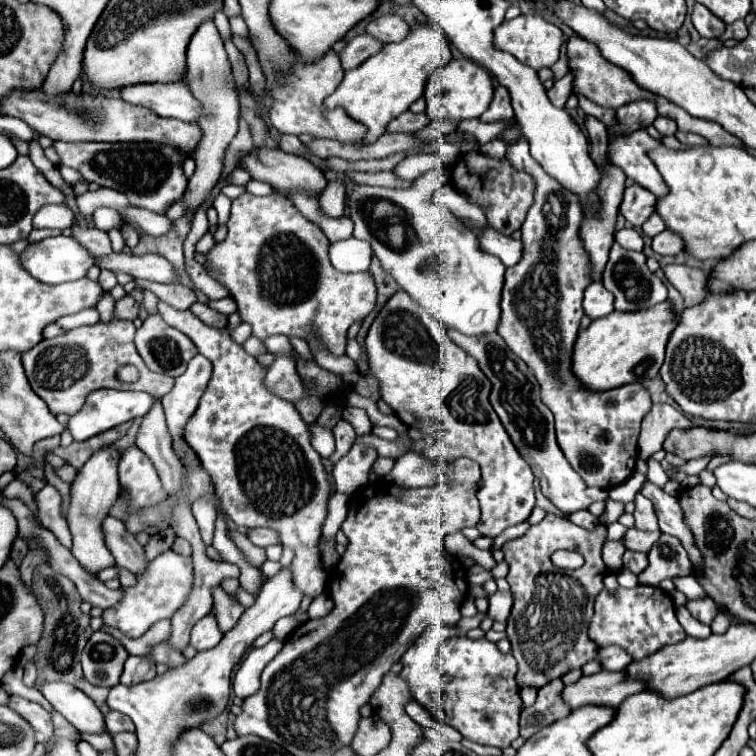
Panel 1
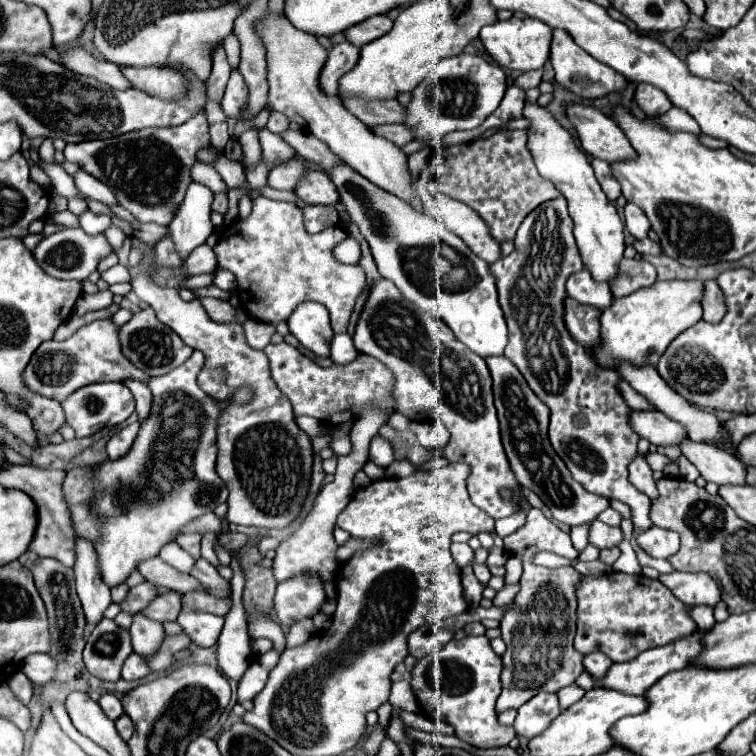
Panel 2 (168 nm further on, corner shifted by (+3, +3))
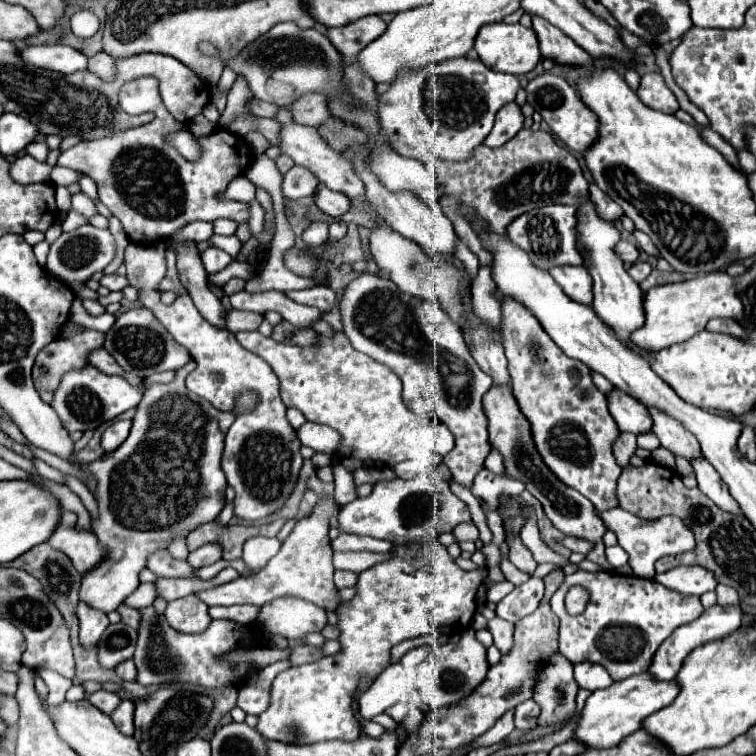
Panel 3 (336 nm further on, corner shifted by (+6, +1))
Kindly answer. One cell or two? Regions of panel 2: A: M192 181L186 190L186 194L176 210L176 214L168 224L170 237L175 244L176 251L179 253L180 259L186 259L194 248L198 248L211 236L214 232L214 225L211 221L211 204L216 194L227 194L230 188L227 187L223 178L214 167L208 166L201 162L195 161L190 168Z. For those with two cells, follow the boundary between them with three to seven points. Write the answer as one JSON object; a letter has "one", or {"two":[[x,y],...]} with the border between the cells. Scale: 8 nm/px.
{"A":{"two":[[192,181],[201,181],[214,194]]}}

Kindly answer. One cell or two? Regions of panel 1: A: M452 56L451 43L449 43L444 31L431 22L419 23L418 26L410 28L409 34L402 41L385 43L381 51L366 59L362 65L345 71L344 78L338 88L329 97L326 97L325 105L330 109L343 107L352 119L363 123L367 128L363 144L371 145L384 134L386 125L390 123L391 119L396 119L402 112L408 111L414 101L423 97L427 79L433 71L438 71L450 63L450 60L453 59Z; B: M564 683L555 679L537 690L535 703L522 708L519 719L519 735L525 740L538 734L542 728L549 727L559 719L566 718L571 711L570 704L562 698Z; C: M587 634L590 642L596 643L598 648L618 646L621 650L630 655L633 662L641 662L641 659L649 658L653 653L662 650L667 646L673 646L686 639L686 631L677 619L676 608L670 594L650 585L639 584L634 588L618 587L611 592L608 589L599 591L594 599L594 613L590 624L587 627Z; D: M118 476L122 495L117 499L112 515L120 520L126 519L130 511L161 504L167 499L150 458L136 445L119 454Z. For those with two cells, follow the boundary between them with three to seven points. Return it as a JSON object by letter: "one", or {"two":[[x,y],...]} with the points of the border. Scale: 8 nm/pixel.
{"A":"one","B":"one","C":"one","D":"one"}

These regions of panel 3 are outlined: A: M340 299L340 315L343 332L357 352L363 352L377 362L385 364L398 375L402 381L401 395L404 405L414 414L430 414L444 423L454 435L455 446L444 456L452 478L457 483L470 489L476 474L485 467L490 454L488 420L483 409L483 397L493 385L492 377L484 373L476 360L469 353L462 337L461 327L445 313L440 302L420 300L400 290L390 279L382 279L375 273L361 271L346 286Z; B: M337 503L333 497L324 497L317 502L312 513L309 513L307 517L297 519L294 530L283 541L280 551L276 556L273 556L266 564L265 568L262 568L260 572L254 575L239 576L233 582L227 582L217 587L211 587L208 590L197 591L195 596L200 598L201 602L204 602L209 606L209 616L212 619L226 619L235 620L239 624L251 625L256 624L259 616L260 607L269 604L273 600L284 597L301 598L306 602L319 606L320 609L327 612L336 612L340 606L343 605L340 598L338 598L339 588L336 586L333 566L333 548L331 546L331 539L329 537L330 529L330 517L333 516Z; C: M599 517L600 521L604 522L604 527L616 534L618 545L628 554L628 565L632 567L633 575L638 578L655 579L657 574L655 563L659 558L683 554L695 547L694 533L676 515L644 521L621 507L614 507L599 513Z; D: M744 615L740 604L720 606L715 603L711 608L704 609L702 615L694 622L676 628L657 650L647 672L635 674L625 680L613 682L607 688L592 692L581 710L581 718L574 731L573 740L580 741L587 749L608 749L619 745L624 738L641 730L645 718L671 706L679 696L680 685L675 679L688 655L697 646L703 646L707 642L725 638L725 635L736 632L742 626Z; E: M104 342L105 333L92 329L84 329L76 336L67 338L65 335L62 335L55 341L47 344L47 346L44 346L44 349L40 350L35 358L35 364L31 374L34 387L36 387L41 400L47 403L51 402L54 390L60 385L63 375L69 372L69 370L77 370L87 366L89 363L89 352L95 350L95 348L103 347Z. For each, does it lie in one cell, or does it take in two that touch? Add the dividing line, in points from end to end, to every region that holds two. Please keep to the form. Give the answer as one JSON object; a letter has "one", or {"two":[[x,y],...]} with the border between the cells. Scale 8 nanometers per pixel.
{"A":"one","B":{"two":[[209,607],[239,603],[252,603],[259,607]]},"C":"one","D":{"two":[[647,672],[659,679],[674,679]]},"E":"one"}

